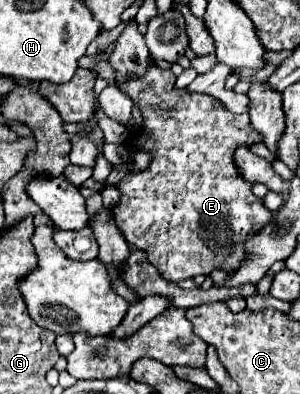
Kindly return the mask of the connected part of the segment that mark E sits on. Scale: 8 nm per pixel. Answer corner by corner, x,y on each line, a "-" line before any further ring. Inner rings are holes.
153,62
141,78
119,84
119,90
129,94
129,98
139,104
143,122
131,136
145,136
141,150
151,154
151,162
145,170
137,174
127,172
115,184
121,196
111,208
111,214
119,232
133,250
143,250
147,254
147,262
153,264
169,282
179,282
197,274
211,274
213,268
225,272
235,270
235,266
239,266
243,260
243,240
267,224
271,210
267,210
263,200
251,192
251,182
243,180
239,174
233,154
239,146
259,144
263,136
251,126
247,114
229,112
213,96
177,88
173,72
163,70

